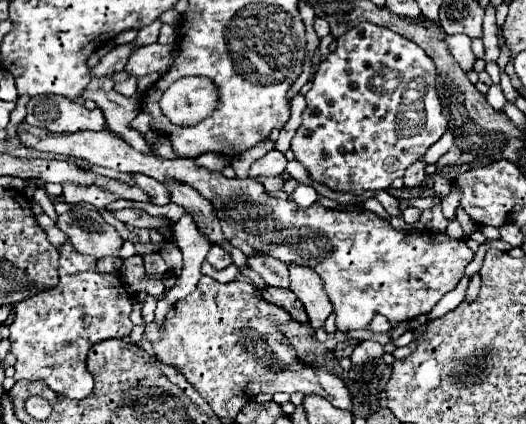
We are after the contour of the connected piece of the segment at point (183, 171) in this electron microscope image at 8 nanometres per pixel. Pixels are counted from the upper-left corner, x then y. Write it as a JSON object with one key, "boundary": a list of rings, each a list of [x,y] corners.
{"boundary":[[[22,124],[18,138],[24,146],[36,150],[84,158],[90,164],[106,166],[116,172],[140,172],[162,182],[178,180],[192,186],[212,202],[226,240],[246,256],[260,250],[260,254],[274,256],[282,262],[294,260],[300,266],[316,270],[334,306],[340,332],[366,330],[374,314],[384,314],[390,324],[428,314],[446,292],[456,288],[464,276],[466,264],[474,256],[466,246],[466,240],[456,240],[448,234],[432,230],[422,230],[420,234],[394,230],[388,220],[368,210],[328,210],[320,204],[300,208],[294,200],[272,198],[264,186],[250,178],[224,178],[220,172],[198,168],[190,158],[148,158],[132,150],[132,146],[108,130],[54,134],[50,130]]]}

